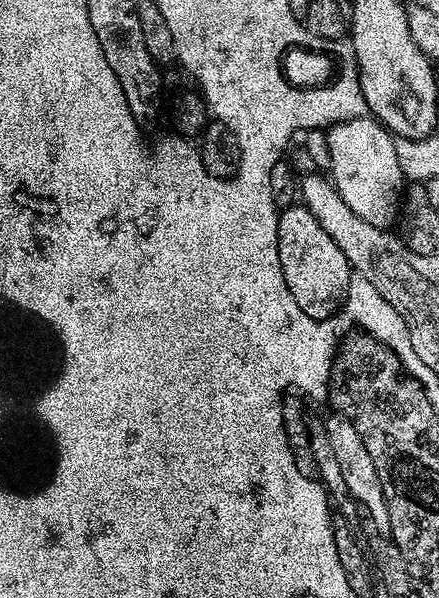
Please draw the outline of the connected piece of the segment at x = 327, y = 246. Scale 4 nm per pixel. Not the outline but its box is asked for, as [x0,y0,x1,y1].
[277,206,351,320]

